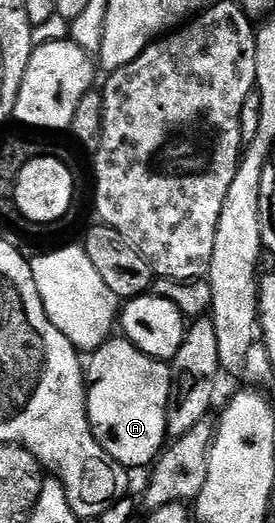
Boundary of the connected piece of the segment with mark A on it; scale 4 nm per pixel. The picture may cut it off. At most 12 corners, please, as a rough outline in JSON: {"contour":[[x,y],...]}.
{"contour":[[123,338],[86,364],[88,421],[123,468],[166,444],[172,369]]}

